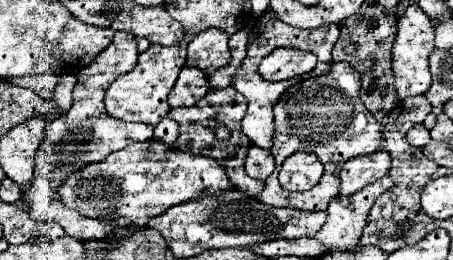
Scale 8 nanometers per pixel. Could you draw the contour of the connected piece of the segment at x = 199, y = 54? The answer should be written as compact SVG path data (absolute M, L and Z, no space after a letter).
M206 29L192 39L192 45L188 45L186 65L192 65L204 73L214 73L226 67L230 57L228 35L218 33L218 29Z

